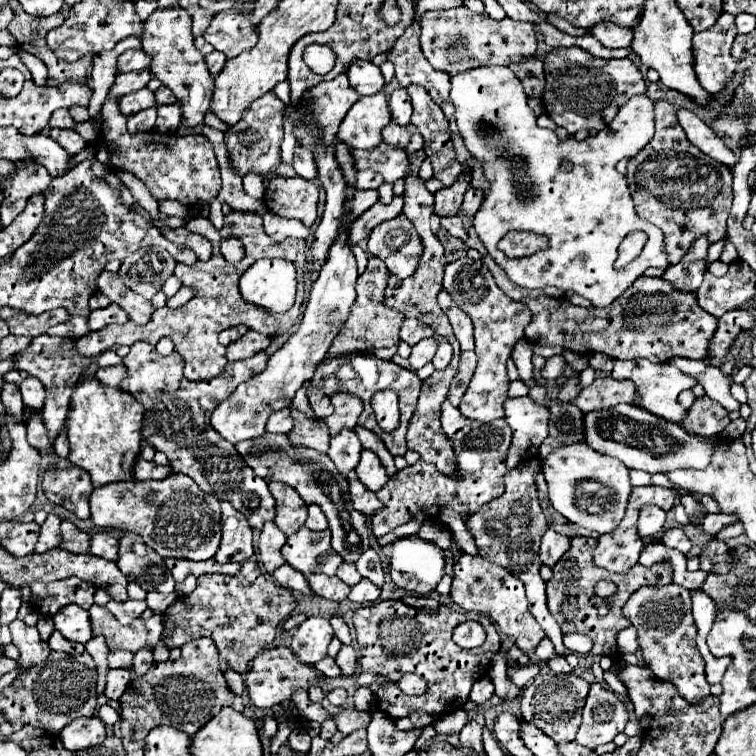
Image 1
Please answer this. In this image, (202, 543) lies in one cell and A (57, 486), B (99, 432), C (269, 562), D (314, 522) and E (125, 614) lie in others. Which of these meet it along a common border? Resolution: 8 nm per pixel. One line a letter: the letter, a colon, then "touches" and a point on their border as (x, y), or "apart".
A: touches (89, 503)
B: touches (114, 482)
C: apart
D: apart
E: apart

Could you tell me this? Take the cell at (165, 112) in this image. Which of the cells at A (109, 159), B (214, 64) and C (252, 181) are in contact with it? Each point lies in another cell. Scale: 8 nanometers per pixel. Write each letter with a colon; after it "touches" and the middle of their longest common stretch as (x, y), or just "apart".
A: touches (164, 133)
B: apart
C: apart

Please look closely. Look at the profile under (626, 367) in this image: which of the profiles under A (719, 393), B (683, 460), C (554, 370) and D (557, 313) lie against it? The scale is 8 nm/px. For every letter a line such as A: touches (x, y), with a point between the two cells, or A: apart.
A: touches (683, 371)
B: touches (655, 415)
C: apart
D: touches (642, 359)

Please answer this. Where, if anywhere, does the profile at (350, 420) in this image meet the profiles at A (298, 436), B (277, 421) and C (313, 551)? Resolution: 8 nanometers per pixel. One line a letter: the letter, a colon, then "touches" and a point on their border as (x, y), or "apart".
A: touches (327, 426)
B: apart
C: apart

